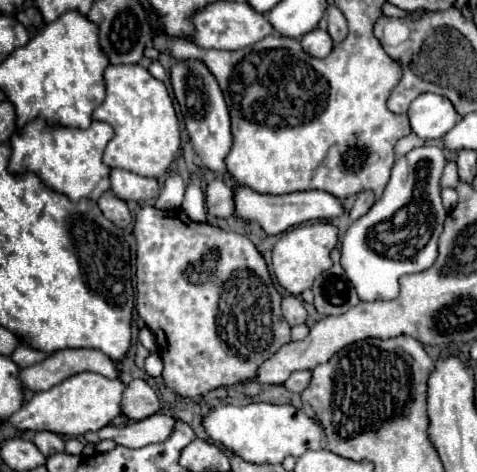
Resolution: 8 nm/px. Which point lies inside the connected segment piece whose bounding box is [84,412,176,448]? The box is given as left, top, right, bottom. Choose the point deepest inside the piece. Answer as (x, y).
(154, 429)

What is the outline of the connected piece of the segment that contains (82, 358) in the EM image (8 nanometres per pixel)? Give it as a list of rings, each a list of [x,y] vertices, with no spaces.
[[[76,348],[76,350],[58,350],[50,354],[44,362],[20,370],[20,380],[30,390],[50,390],[62,380],[80,374],[80,372],[98,372],[106,378],[118,378],[118,366],[100,350]]]

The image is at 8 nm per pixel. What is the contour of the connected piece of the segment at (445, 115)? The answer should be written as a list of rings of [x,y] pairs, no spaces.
[[[420,94],[408,108],[412,132],[424,140],[442,138],[460,120],[452,102],[436,94]]]

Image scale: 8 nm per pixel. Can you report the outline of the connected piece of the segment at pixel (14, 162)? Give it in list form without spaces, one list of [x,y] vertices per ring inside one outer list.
[[[42,118],[18,128],[10,138],[10,172],[34,172],[46,186],[66,194],[70,200],[92,198],[98,200],[102,192],[110,188],[110,168],[102,162],[104,148],[114,136],[114,130],[106,122],[94,120],[90,128],[68,128],[48,124]]]

